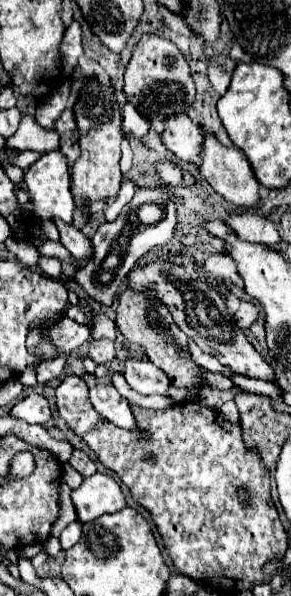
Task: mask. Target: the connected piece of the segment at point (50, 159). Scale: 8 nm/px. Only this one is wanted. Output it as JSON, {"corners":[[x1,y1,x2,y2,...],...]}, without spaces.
{"corners":[[58,149,44,153,32,163,24,173,24,183,32,195,36,215,44,219,60,217,64,223,72,223,76,203,70,193,68,161]]}

